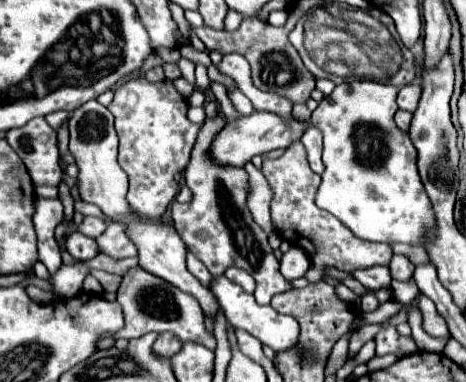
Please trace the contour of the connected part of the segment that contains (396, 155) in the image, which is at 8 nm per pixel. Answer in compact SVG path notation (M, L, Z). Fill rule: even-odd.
M355 79L341 83L333 89L331 95L323 97L319 107L313 111L311 123L323 133L323 181L317 193L317 205L333 213L343 225L347 225L357 237L365 241L379 243L409 243L423 245L425 229L433 227L433 209L429 197L423 189L423 183L417 173L417 151L405 131L401 131L393 115L397 107L397 87Z

